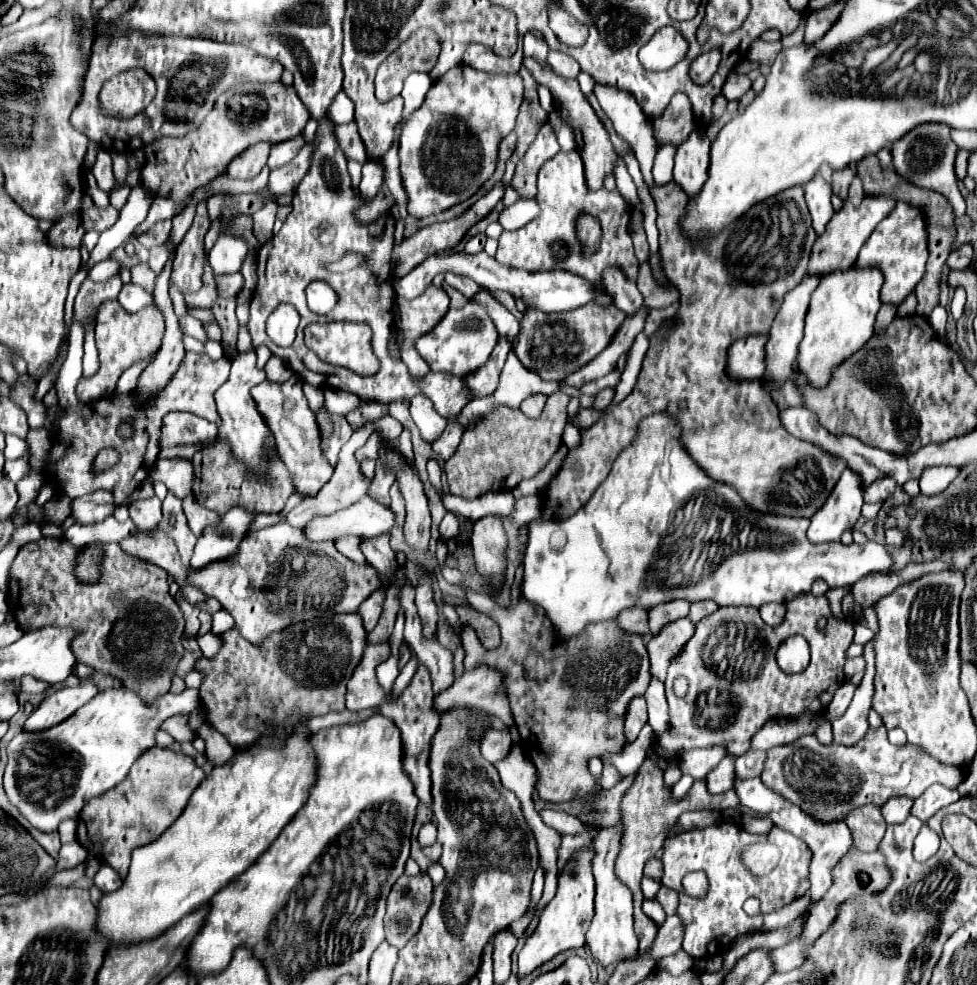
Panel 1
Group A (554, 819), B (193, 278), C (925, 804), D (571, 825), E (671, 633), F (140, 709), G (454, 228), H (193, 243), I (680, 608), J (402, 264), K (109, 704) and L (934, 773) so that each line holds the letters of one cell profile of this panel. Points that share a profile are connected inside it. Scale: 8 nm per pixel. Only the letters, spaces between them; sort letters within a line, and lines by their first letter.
A D
B H
C
E
F K
G J
I
L

